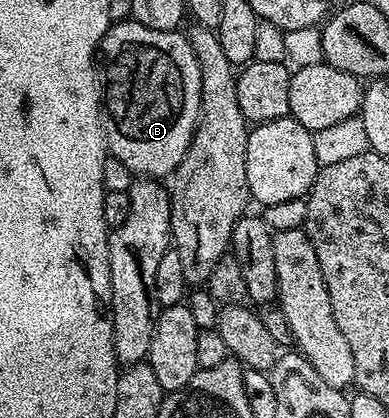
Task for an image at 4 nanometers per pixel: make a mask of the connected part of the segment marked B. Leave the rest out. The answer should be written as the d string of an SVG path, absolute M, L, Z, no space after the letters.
M125 19L115 20L102 36L100 46L100 92L104 110L104 132L106 134L106 148L109 156L120 159L128 171L142 179L166 179L180 167L184 155L194 138L194 129L198 125L200 113L200 63L196 63L196 55L190 46L189 36L182 31L156 31L152 27L144 27L139 21Z

